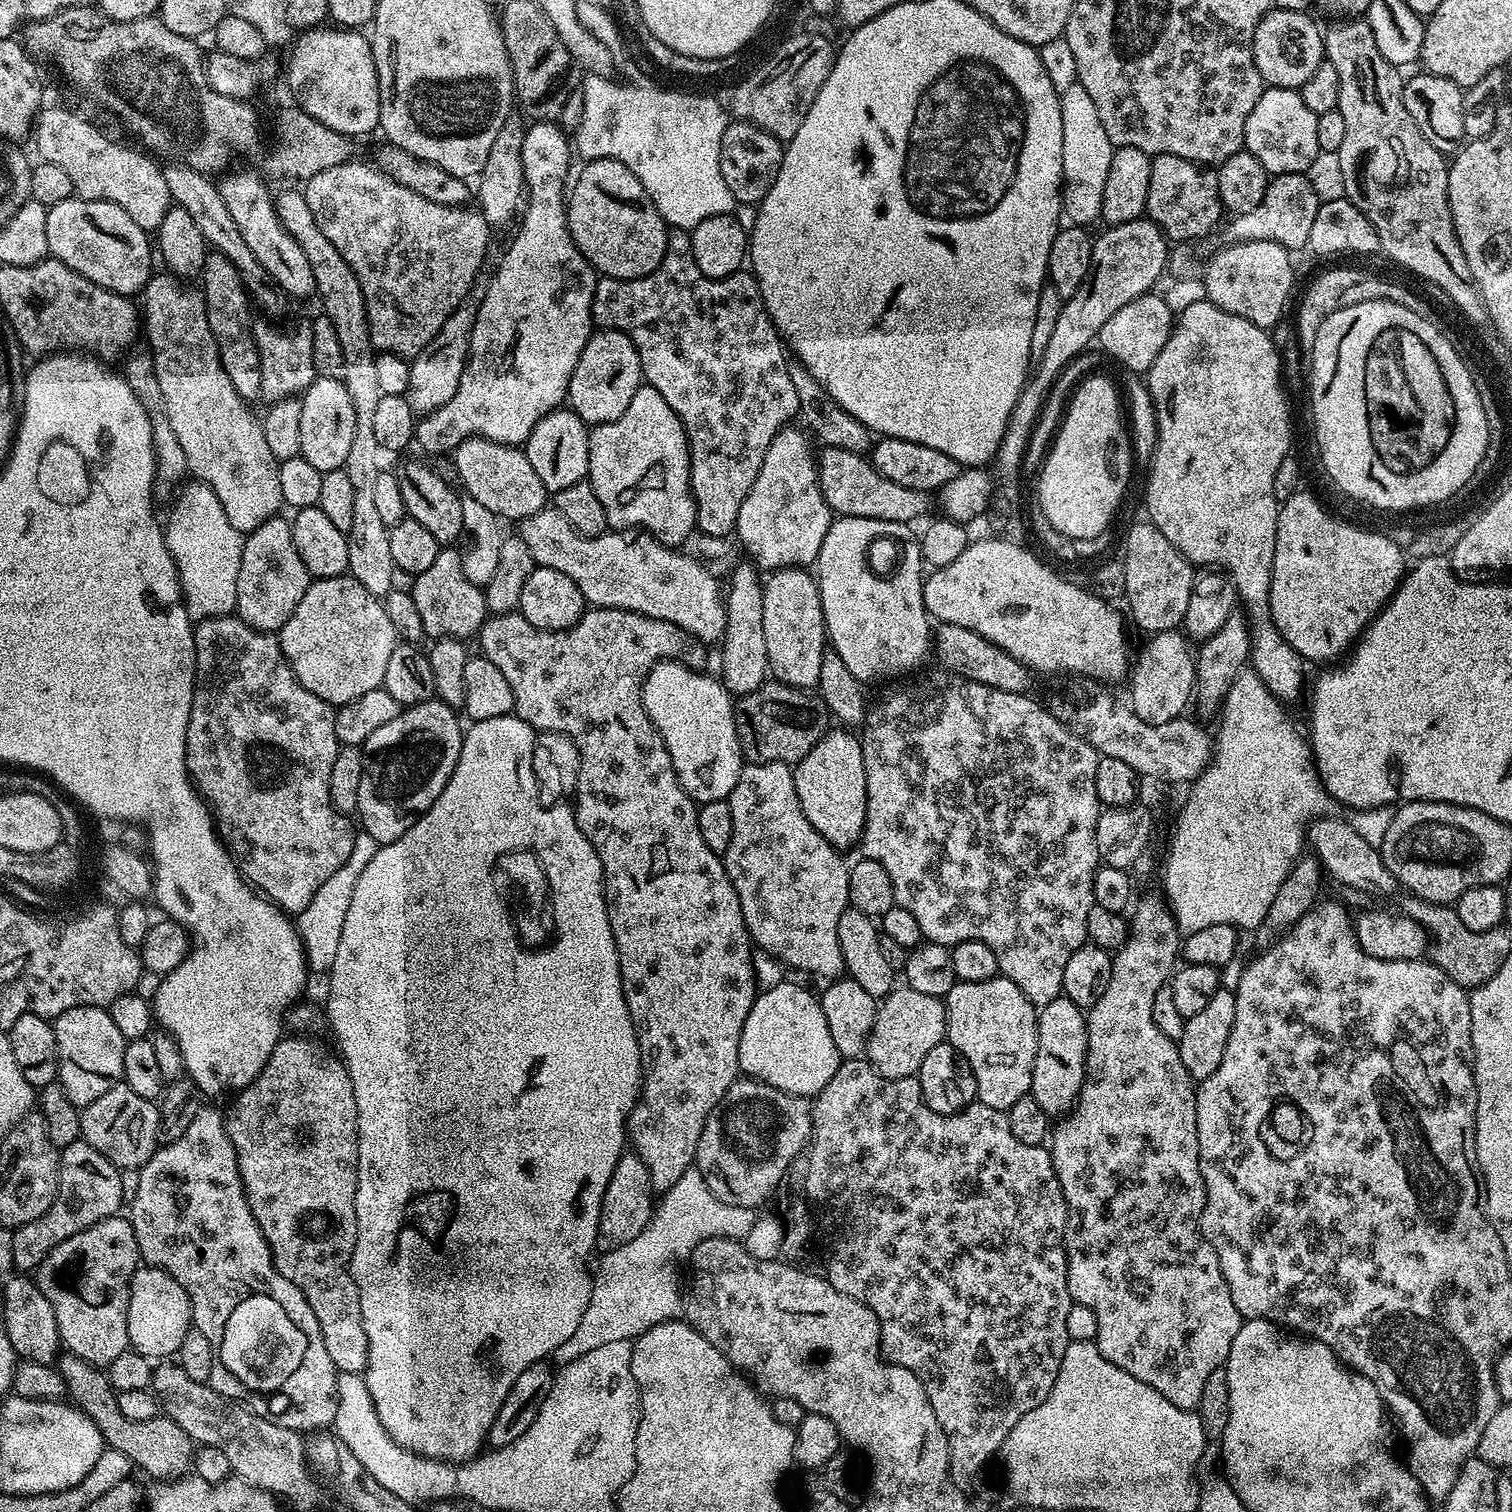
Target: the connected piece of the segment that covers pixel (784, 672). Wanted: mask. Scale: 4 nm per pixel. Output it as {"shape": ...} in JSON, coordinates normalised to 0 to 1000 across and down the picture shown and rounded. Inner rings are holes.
{"shape":[[[531,375],[511,378],[505,386],[505,421],[510,444],[513,444],[524,456],[537,456],[542,452],[542,444],[546,433],[545,404],[542,388],[536,378]]]}

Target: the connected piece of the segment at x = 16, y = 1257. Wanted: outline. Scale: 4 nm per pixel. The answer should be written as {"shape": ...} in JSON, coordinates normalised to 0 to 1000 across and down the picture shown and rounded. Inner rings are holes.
{"shape":[[[54,753],[50,754],[40,762],[40,784],[33,800],[30,800],[28,806],[17,808],[7,815],[9,835],[13,839],[26,839],[33,826],[44,821],[44,819],[77,804],[82,796],[79,773]]]}

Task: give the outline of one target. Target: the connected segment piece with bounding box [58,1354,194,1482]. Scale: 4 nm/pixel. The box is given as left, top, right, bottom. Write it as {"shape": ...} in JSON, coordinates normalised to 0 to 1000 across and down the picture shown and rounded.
{"shape":[[[42,896],[40,902],[38,899],[38,907],[46,923],[48,921],[47,925],[63,939],[71,957],[81,960],[91,972],[99,974],[103,976],[101,978],[107,980],[118,978],[126,972],[124,970],[127,968],[126,958],[128,958],[128,953],[111,937],[104,935],[101,939],[97,940],[89,940],[83,938],[81,933],[78,933],[77,920],[71,909],[65,904],[58,902],[54,898]]]}

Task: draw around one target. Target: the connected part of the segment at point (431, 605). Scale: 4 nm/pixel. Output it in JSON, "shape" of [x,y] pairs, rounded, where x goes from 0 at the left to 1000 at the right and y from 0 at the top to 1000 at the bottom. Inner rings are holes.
{"shape":[[[299,361],[292,362],[284,376],[276,380],[274,384],[275,387],[271,389],[272,394],[278,406],[281,421],[314,421],[320,415],[321,409],[323,407],[323,399],[320,397],[321,390],[309,382],[305,366],[302,366],[302,364]]]}

